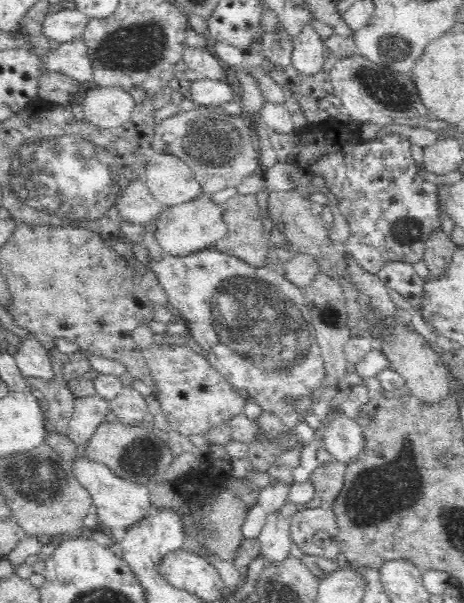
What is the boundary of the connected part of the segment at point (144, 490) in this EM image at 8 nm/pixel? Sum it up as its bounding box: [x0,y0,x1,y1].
[71,455,154,530]

